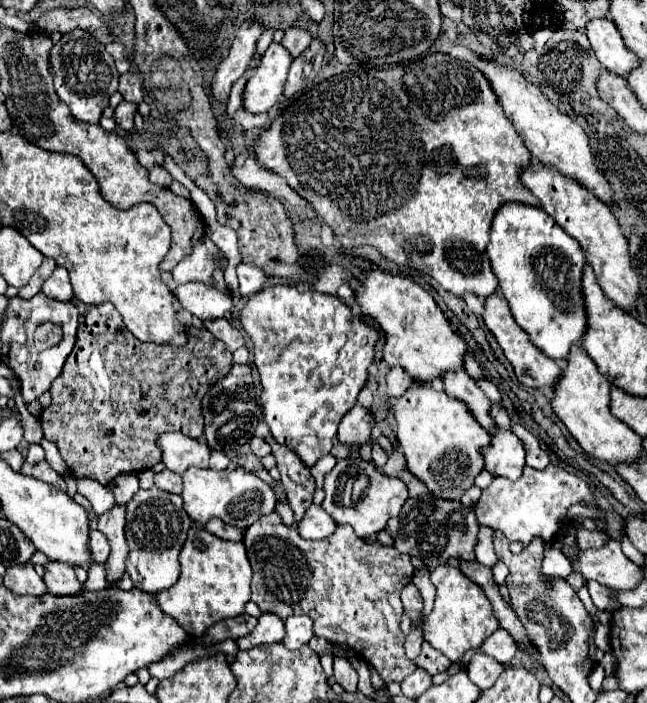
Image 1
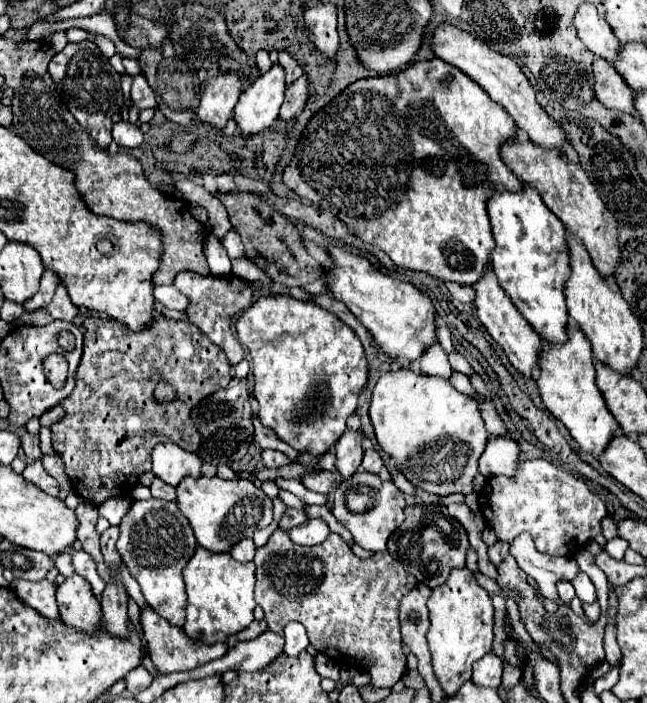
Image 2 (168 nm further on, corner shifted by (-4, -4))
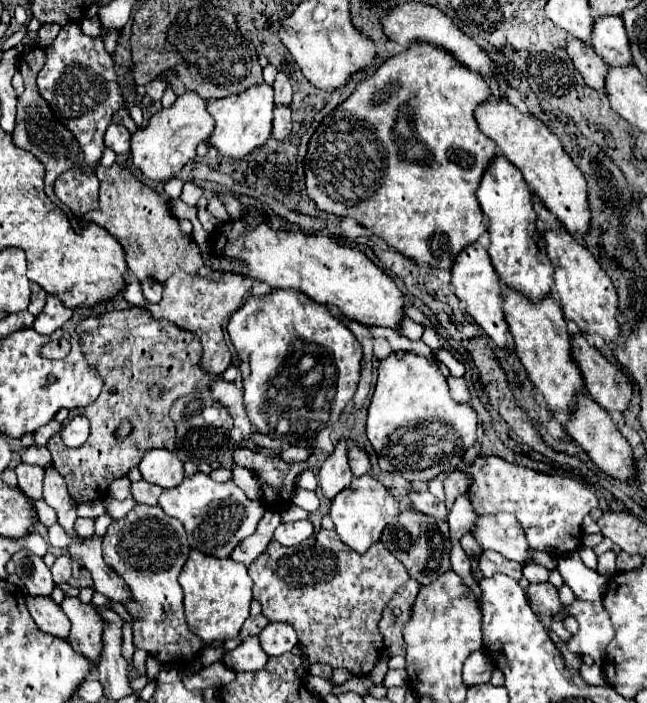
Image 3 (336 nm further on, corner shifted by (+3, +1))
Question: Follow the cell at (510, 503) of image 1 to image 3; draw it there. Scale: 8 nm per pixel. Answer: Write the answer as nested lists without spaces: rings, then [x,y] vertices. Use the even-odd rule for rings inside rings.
[[[495,455],[479,457],[467,471],[473,473],[473,483],[467,495],[479,515],[483,511],[513,513],[537,551],[561,555],[579,549],[583,541],[583,517],[597,507],[597,495],[583,483],[565,475],[549,475],[525,465],[509,463]]]

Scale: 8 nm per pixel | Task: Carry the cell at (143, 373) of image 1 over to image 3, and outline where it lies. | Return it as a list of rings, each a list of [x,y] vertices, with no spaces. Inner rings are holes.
[[[129,307],[123,311],[109,311],[109,313],[103,313],[97,317],[87,317],[77,325],[75,333],[79,337],[79,345],[81,345],[85,363],[101,375],[103,387],[101,387],[97,401],[93,401],[85,409],[73,409],[73,413],[71,413],[71,417],[73,415],[85,415],[91,423],[91,435],[85,441],[85,445],[81,445],[79,449],[69,449],[61,441],[61,435],[55,433],[49,439],[47,449],[53,455],[53,467],[65,477],[67,487],[69,487],[69,495],[75,499],[75,503],[89,503],[89,501],[97,501],[97,499],[105,497],[111,481],[125,477],[131,467],[139,465],[141,457],[147,449],[161,447],[161,449],[173,451],[177,431],[175,431],[175,425],[169,417],[169,407],[181,395],[189,395],[189,393],[197,393],[197,391],[209,391],[209,385],[213,385],[213,381],[223,379],[223,375],[205,373],[205,369],[201,365],[203,349],[201,349],[201,341],[197,341],[195,333],[189,333],[187,329],[177,329],[171,321],[161,321],[161,319],[149,317],[149,311],[145,307]],[[153,383],[161,383],[165,387],[165,393],[159,399],[151,399],[147,395],[147,389]],[[123,421],[131,421],[133,431],[131,431],[131,435],[119,439],[117,429]]]

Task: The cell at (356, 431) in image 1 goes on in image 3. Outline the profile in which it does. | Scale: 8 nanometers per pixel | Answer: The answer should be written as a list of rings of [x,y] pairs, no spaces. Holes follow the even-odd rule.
[[[341,439],[333,453],[323,461],[319,471],[319,485],[323,493],[333,499],[341,489],[345,489],[351,481],[353,473],[349,469],[349,457],[347,457],[347,443]]]

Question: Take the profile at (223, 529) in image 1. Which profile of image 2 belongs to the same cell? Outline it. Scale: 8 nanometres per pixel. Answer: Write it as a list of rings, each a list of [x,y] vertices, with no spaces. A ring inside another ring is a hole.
[[[246,538],[244,542],[238,542],[230,554],[238,560],[238,562],[250,562],[254,560],[254,554],[256,554],[256,544],[252,542],[252,538]]]

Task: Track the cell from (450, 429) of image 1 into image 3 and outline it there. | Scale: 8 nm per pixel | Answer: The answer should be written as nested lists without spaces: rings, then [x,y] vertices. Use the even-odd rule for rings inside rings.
[[[397,351],[383,359],[377,367],[377,383],[367,417],[367,437],[379,457],[379,467],[383,471],[401,473],[407,481],[425,485],[437,475],[453,471],[461,465],[465,451],[473,447],[477,439],[477,413],[471,409],[471,405],[463,405],[451,399],[447,379],[429,359]]]

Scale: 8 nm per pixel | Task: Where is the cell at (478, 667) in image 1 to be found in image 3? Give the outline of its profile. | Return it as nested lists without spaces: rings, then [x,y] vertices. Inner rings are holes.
[[[479,649],[477,653],[473,653],[465,661],[465,665],[463,665],[463,681],[467,685],[489,683],[493,669],[495,669],[495,665],[493,665],[493,659],[489,657],[489,653],[485,653],[483,649]]]

